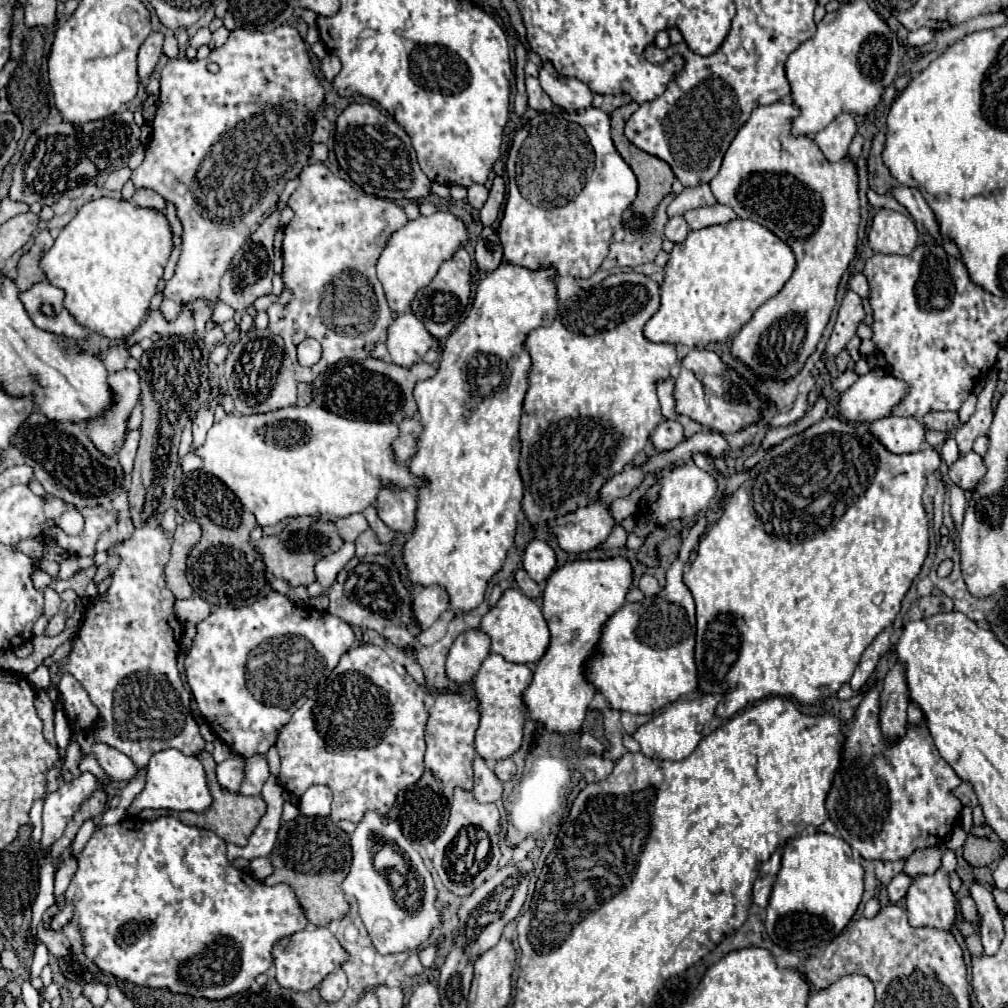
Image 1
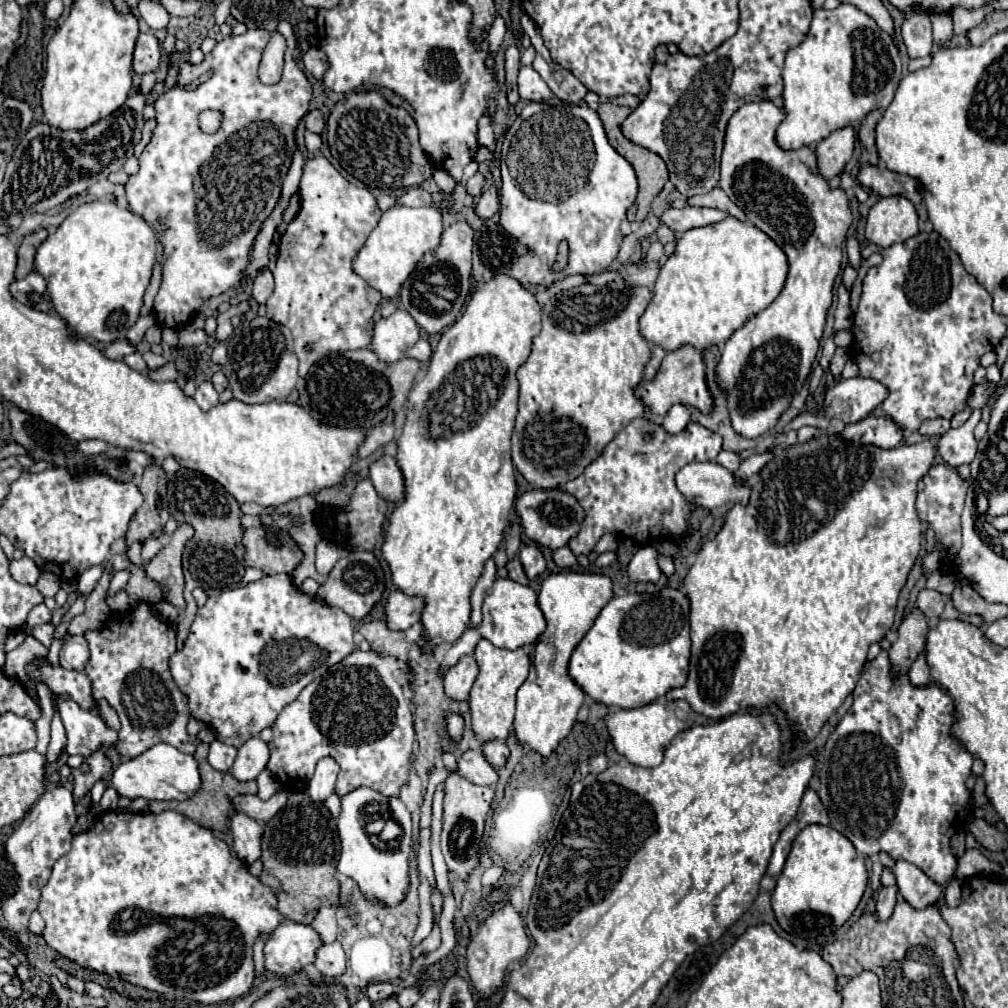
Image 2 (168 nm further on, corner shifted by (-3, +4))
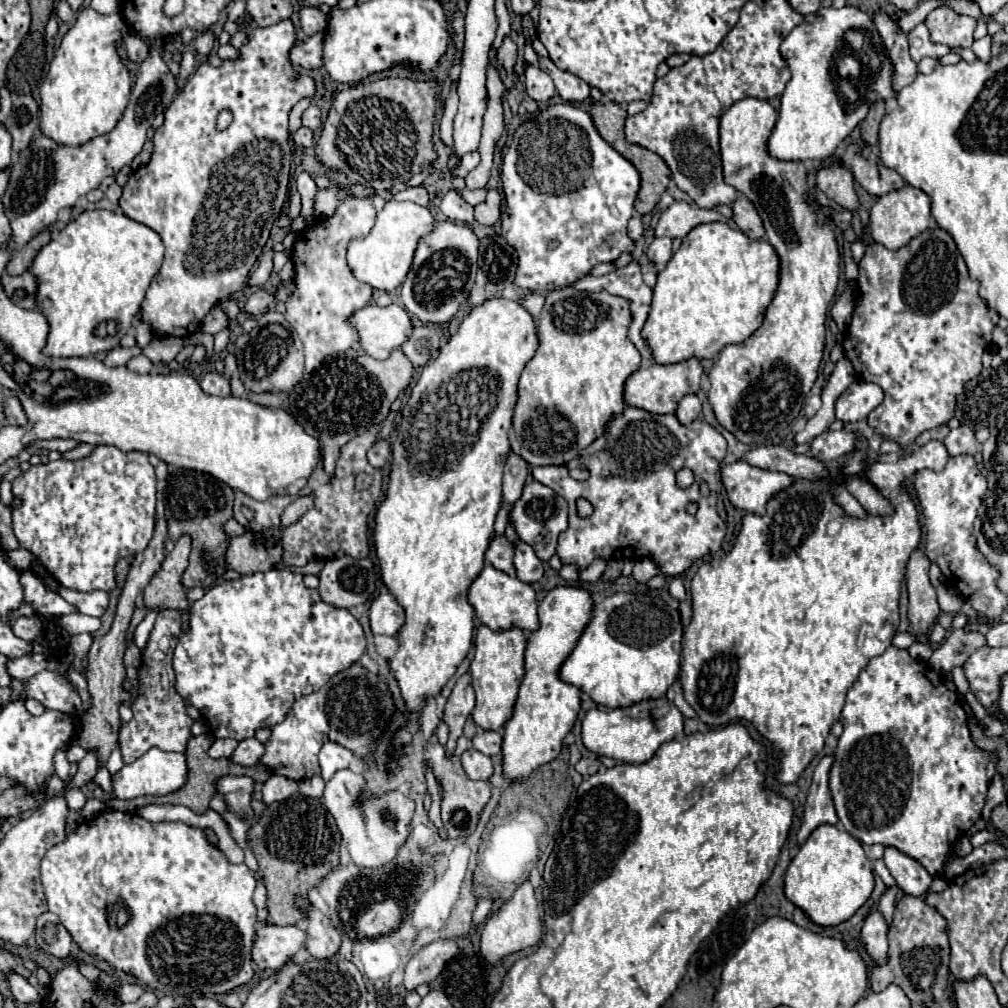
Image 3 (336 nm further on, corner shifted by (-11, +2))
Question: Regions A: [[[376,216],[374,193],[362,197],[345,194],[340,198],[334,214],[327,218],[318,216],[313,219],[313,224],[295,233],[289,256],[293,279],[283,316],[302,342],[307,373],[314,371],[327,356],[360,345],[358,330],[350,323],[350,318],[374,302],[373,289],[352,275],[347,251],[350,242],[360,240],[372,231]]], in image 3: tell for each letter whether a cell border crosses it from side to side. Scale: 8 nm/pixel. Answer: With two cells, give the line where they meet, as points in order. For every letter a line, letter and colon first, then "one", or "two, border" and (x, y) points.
A: one

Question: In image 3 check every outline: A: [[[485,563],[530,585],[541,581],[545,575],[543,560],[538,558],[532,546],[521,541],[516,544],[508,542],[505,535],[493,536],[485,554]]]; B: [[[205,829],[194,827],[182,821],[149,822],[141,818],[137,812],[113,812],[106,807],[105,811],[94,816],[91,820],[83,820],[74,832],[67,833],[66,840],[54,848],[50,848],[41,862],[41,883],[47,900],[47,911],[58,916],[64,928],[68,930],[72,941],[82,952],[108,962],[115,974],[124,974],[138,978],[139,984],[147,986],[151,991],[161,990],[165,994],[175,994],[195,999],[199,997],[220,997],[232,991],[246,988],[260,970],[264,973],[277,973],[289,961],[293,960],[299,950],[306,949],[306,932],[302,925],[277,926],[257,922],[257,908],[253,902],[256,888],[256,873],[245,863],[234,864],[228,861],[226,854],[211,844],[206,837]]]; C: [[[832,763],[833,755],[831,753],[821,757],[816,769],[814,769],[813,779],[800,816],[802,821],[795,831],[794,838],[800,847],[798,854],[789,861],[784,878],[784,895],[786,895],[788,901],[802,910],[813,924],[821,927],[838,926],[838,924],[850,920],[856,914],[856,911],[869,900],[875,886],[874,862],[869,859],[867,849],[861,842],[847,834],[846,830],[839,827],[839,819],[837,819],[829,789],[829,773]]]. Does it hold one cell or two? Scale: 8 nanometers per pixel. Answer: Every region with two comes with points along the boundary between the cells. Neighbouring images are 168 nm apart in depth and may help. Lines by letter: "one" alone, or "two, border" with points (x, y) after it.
A: two, border (515, 544), (513, 565), (517, 576)
B: two, border (258, 924), (251, 948), (251, 959), (256, 970)
C: two, border (838, 825), (831, 823), (818, 825), (799, 845)

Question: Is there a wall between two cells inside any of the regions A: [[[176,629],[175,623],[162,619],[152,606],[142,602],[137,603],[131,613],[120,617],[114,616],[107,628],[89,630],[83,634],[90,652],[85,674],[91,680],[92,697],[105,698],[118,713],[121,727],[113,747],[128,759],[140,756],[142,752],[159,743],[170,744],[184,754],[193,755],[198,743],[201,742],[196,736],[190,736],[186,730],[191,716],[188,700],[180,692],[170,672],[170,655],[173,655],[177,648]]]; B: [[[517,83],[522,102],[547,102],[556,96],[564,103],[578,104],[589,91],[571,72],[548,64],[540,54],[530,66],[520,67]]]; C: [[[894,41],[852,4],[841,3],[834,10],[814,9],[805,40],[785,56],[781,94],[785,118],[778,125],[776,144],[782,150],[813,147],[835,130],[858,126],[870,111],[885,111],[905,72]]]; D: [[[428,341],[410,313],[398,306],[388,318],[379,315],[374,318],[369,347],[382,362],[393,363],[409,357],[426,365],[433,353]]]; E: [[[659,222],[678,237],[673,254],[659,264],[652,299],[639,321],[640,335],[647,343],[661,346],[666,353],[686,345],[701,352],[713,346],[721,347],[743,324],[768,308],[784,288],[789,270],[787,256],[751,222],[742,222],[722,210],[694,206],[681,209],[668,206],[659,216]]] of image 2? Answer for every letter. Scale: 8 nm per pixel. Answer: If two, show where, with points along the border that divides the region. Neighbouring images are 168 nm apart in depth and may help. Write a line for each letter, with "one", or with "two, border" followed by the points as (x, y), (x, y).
A: one
B: two, border (531, 65), (544, 80), (553, 95)
C: one
D: two, border (421, 333), (416, 342), (405, 352), (407, 356)
E: two, border (728, 217), (708, 225), (686, 229), (678, 236)

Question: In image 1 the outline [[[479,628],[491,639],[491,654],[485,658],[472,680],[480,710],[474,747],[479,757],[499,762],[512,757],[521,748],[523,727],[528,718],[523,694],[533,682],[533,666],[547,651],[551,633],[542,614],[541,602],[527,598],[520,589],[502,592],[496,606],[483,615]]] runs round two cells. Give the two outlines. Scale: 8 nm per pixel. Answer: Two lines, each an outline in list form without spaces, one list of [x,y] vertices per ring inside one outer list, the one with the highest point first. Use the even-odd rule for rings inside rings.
[[[520,589],[502,592],[496,606],[488,609],[483,615],[479,628],[491,639],[491,652],[515,664],[536,666],[551,641],[551,633],[542,614],[541,602],[527,598]]]
[[[491,652],[480,665],[475,678],[474,694],[479,699],[479,728],[475,733],[474,747],[476,755],[485,760],[499,762],[510,758],[520,750],[523,742],[523,730],[528,718],[527,706],[523,702],[525,689],[533,682],[533,666],[505,661],[503,656]]]

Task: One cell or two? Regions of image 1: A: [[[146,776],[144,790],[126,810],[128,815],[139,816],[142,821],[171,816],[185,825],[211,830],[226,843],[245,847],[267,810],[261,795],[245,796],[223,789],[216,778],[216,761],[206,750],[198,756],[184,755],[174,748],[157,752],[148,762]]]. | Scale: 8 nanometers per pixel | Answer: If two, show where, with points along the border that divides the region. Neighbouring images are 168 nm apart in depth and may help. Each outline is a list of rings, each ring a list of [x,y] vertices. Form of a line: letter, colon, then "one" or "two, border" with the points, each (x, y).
A: two, border (198, 756), (205, 772), (212, 804), (201, 812), (145, 808), (139, 815)

